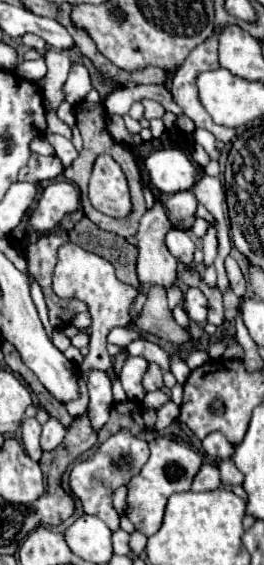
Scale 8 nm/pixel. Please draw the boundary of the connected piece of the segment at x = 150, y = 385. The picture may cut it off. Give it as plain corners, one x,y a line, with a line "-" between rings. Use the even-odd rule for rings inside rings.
149,363
147,371
143,375
143,387
145,387
145,391
155,391
155,389
163,387
163,373
161,373
159,365

